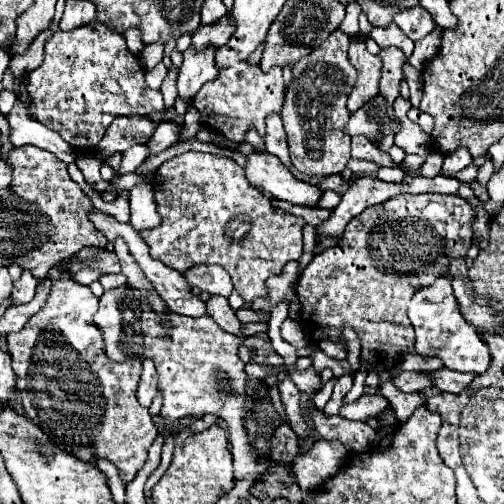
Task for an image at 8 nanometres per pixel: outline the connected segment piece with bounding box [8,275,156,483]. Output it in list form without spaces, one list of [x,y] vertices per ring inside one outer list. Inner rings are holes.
[[[64,275],[64,277],[60,277],[60,279],[56,279],[56,281],[52,283],[48,301],[46,301],[46,305],[40,309],[40,313],[32,315],[30,321],[24,325],[22,331],[18,331],[18,333],[8,333],[8,351],[12,353],[12,369],[14,369],[14,373],[16,373],[16,387],[18,387],[18,391],[20,391],[26,417],[30,417],[30,419],[32,419],[60,449],[64,449],[66,453],[78,457],[78,459],[84,461],[84,463],[96,463],[98,459],[108,459],[110,463],[118,465],[120,479],[122,479],[124,483],[130,483],[130,481],[136,477],[136,473],[142,469],[142,465],[146,463],[148,449],[150,449],[152,441],[156,439],[156,425],[154,425],[152,415],[148,413],[148,409],[142,407],[142,405],[138,403],[138,399],[136,399],[136,389],[138,389],[138,381],[140,381],[140,373],[142,373],[142,361],[136,359],[136,357],[126,359],[126,363],[114,363],[114,361],[110,361],[110,357],[108,357],[106,351],[104,351],[102,333],[100,333],[100,329],[94,327],[94,323],[92,323],[92,315],[96,313],[96,309],[98,309],[98,297],[90,291],[90,287],[82,287],[82,285],[78,285],[76,281],[70,281],[68,275]],[[40,385],[56,385],[56,389],[54,389],[54,391],[46,391],[46,389],[44,389],[44,393],[50,393],[50,395],[28,395],[28,391],[42,391],[42,389],[38,389]]]

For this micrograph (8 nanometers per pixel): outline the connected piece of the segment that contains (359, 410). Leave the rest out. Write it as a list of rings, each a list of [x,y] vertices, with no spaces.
[[[362,395],[356,403],[348,403],[340,407],[340,415],[346,419],[366,421],[370,415],[376,417],[388,407],[388,401],[382,395]]]

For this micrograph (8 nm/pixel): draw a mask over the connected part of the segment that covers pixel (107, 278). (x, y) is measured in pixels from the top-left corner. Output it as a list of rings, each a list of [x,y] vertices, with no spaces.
[[[116,273],[116,275],[102,275],[102,277],[100,277],[100,283],[102,283],[102,287],[104,287],[106,291],[110,291],[110,289],[116,289],[116,287],[124,285],[124,283],[126,283],[126,277],[124,277],[122,273]]]

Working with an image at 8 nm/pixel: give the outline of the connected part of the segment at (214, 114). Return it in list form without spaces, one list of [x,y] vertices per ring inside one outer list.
[[[246,61],[228,69],[222,69],[214,81],[208,81],[192,99],[192,105],[202,115],[202,125],[226,135],[234,143],[244,141],[244,133],[254,125],[264,135],[264,119],[268,113],[280,111],[284,103],[282,69],[270,69],[262,73],[260,67],[250,67]]]

